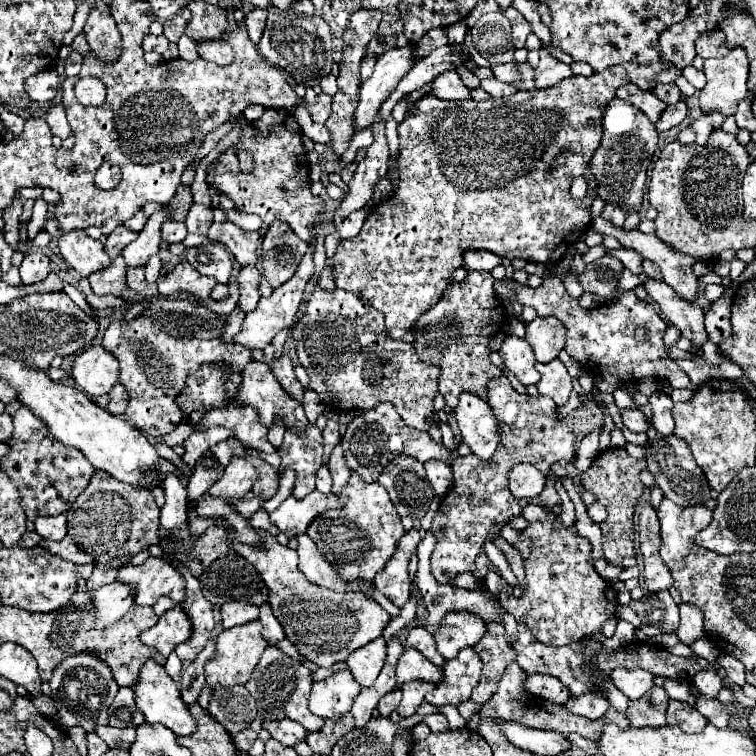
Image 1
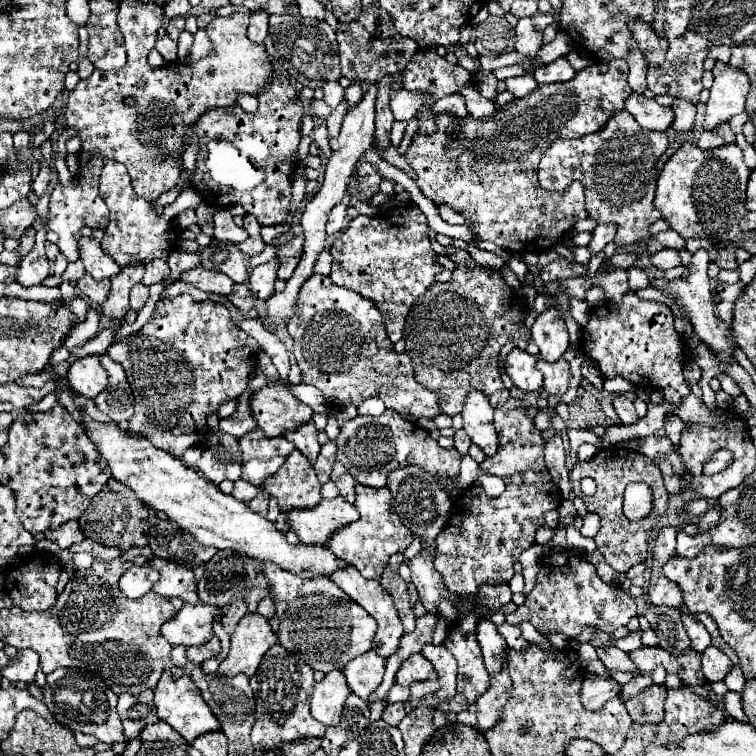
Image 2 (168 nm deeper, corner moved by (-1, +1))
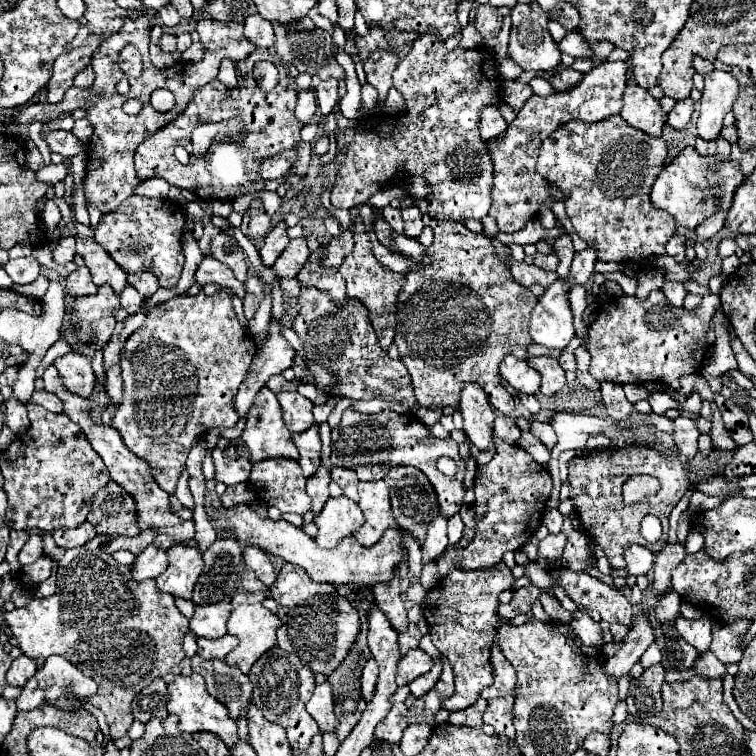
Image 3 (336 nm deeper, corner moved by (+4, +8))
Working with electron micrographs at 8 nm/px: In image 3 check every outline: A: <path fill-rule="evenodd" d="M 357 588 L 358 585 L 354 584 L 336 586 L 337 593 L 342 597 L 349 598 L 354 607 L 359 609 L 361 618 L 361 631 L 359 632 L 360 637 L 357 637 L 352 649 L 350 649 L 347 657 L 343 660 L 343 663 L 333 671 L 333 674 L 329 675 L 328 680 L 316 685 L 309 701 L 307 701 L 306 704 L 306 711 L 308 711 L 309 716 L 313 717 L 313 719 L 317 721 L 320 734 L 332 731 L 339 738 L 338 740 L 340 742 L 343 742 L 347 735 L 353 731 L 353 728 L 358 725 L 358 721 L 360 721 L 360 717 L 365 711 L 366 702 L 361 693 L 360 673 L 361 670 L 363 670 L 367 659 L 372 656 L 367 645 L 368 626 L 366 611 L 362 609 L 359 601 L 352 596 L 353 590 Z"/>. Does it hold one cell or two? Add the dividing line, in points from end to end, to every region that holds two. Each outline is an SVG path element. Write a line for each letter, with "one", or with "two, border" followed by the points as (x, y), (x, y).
A: two, border (328, 680), (332, 687), (333, 714), (337, 721), (334, 731)

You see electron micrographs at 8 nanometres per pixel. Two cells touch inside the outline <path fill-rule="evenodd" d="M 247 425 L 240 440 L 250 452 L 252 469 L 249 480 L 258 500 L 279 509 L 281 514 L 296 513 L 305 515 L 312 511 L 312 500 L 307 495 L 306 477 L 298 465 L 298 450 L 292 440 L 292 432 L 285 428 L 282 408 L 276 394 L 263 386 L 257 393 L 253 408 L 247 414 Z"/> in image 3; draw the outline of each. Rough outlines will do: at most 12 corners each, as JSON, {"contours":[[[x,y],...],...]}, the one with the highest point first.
{"contours":[[[263,386],[240,440],[251,464],[298,459],[276,394]],[[296,459],[252,466],[258,500],[281,514],[312,511],[306,477]]]}

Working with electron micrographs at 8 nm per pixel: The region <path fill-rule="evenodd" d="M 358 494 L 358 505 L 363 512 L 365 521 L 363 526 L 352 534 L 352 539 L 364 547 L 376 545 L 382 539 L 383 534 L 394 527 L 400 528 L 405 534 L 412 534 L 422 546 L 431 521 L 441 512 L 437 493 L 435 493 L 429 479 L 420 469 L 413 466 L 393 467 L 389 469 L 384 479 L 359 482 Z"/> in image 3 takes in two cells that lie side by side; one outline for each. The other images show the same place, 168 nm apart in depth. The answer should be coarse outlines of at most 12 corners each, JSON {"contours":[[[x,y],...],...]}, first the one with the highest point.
{"contours":[[[413,466],[389,469],[385,484],[400,530],[419,545],[441,508]],[[384,479],[359,482],[363,526],[352,539],[371,547],[399,524]]]}

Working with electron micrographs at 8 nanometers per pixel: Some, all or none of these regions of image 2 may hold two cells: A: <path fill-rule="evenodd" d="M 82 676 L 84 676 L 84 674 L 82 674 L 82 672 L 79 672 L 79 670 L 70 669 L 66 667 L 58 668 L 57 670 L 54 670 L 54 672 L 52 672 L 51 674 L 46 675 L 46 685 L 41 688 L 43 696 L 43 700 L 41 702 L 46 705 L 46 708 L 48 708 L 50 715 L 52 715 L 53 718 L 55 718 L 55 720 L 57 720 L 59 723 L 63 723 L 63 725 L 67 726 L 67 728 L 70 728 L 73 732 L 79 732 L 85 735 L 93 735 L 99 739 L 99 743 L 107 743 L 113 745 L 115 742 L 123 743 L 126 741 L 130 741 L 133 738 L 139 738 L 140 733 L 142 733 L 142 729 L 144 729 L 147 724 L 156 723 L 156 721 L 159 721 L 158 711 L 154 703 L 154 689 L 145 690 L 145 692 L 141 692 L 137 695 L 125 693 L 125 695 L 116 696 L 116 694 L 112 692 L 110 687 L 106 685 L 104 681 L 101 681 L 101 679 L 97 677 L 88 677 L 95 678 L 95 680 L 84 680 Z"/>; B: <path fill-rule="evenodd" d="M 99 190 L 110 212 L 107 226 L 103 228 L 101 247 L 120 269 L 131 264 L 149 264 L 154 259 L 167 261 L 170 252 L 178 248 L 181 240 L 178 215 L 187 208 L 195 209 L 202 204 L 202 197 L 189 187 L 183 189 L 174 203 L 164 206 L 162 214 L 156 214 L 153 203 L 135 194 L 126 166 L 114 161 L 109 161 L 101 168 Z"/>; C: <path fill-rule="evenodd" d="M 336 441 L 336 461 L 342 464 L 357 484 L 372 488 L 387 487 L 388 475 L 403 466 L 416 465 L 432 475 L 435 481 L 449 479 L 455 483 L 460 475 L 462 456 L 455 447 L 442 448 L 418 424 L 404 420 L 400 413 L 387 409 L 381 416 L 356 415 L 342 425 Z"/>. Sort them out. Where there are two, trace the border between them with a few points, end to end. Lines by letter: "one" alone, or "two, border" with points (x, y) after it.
A: two, border (119, 696), (116, 702), (116, 711), (127, 740)
B: one
C: one

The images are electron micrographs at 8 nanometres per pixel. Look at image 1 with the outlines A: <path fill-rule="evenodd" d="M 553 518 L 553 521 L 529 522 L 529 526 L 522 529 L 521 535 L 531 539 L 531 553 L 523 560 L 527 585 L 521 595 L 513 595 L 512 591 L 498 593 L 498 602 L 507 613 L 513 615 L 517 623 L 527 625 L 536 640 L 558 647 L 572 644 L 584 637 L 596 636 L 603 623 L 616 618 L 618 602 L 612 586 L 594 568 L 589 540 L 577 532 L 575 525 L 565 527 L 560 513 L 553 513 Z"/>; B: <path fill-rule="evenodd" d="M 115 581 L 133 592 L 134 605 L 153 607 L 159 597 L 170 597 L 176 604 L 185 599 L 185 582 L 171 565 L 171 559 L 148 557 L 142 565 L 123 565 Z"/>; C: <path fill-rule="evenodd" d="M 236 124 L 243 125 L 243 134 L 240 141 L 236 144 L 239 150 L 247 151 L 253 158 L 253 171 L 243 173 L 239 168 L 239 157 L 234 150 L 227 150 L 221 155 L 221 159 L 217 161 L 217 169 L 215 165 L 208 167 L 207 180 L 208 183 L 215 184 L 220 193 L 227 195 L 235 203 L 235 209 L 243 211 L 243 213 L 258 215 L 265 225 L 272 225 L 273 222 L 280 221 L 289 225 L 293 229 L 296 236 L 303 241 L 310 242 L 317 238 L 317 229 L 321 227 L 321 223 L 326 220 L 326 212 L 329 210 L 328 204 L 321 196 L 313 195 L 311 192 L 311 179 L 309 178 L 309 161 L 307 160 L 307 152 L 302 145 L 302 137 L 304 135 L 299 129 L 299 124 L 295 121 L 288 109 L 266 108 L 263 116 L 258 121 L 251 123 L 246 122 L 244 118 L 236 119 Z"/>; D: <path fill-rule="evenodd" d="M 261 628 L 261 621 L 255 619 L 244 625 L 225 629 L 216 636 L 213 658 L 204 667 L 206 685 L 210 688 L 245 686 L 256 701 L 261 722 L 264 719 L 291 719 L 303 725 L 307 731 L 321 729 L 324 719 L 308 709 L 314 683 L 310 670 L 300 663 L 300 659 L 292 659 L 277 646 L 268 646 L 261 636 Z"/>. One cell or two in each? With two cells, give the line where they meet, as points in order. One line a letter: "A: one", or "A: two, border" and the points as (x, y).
A: one
B: one
C: one
D: two, border (268, 646), (252, 668), (245, 685)

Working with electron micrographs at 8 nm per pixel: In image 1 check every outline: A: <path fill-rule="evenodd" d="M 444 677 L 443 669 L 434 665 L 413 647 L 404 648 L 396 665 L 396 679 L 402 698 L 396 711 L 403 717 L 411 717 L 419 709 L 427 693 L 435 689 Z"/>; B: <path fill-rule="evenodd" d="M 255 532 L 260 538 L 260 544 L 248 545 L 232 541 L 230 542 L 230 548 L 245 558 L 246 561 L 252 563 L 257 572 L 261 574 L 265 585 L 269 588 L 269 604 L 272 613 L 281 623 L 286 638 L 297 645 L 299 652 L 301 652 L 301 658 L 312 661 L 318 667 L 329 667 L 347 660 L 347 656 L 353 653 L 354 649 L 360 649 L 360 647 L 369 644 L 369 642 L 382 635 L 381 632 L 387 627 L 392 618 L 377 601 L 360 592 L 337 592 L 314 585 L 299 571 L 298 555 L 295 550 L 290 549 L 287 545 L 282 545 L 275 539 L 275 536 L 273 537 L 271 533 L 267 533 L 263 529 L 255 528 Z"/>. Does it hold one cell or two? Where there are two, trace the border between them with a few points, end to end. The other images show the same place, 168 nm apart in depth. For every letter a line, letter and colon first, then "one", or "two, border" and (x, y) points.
A: two, border (435, 684), (430, 681), (414, 679), (401, 685)
B: one

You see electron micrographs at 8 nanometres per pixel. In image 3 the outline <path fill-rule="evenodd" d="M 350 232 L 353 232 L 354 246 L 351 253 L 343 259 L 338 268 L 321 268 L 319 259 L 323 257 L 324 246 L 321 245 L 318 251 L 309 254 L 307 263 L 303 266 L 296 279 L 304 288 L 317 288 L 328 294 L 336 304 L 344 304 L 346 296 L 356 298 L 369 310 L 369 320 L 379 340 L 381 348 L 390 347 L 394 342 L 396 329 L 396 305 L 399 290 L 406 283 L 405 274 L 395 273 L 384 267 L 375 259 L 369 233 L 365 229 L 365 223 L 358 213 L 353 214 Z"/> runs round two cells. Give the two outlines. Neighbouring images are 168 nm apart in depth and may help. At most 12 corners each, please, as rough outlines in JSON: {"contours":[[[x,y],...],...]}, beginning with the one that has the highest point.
{"contours":[[[360,214],[338,266],[346,296],[369,310],[381,348],[394,342],[405,274],[375,259]],[[324,246],[309,254],[296,279],[344,304],[339,268],[321,268]]]}

